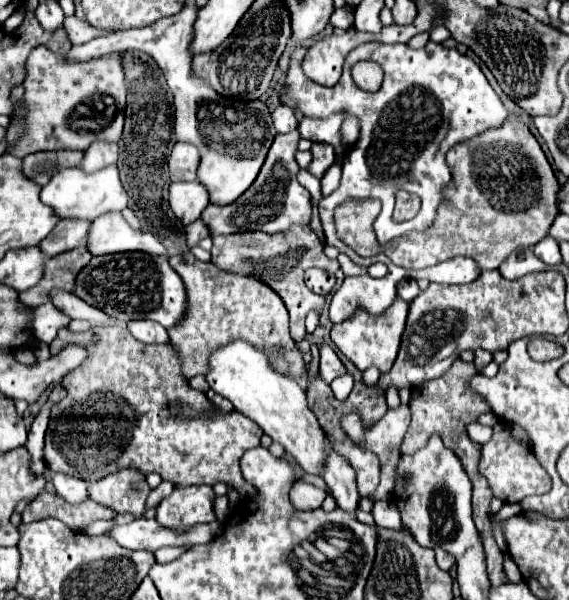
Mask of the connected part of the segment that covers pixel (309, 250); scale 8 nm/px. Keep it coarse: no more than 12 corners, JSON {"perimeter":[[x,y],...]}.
{"perimeter":[[316,233],[214,237],[212,263],[282,297],[296,343],[326,301],[304,271],[338,271]]}

